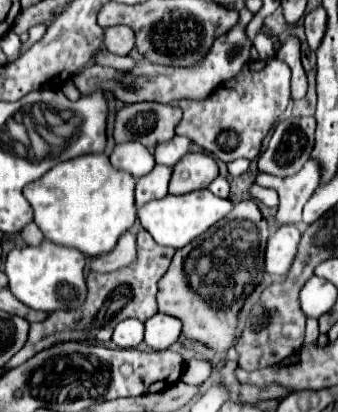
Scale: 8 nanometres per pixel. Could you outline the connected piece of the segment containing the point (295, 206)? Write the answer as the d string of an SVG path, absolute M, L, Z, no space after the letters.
M313 158L309 160L299 174L289 176L289 178L277 178L277 176L267 176L259 174L257 184L259 186L271 186L271 188L289 188L289 190L279 190L279 210L277 210L277 226L283 224L297 224L301 222L301 210L305 202L311 198L311 194L317 190L321 182L321 164Z

